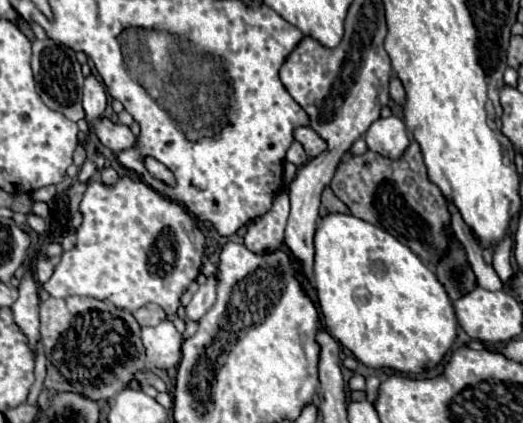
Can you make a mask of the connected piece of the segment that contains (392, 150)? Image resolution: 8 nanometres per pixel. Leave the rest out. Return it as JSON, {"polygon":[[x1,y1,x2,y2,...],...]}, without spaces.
{"polygon":[[389,116,379,118,371,124,371,128,365,134,365,142,369,150,379,152,381,156,399,158,409,146,409,134,401,118]]}

